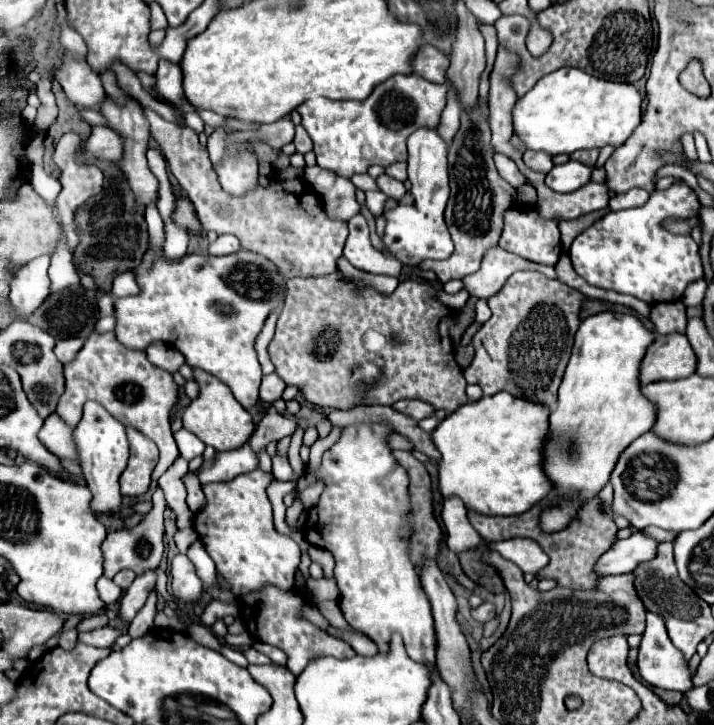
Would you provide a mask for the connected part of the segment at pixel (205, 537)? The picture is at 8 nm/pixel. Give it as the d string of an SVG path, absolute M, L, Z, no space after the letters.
M254 469L234 477L232 481L210 483L202 489L206 505L194 513L192 527L216 563L216 571L228 581L236 597L260 589L266 583L280 589L292 589L294 583L294 573L300 563L300 547L290 537L284 537L274 529L272 505L266 493L272 481L272 473Z

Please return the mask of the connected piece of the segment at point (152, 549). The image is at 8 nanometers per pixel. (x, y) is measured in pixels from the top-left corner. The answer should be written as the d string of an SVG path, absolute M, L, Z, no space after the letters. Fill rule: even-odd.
M158 489L152 497L154 509L144 515L142 523L138 523L134 529L122 529L122 531L112 531L106 535L102 543L102 553L104 553L104 575L114 577L120 569L132 569L136 575L146 573L146 569L156 569L160 565L162 553L164 553L164 509L166 501L162 491Z

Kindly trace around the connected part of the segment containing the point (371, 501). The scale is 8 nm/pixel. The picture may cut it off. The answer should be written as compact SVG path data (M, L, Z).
M352 425L344 427L340 439L322 455L322 465L316 471L316 477L324 481L324 493L316 509L308 513L306 521L306 539L308 543L328 549L334 559L334 577L340 587L340 605L344 619L358 631L366 633L376 645L378 651L388 653L392 633L400 633L406 645L408 655L424 665L436 669L434 661L434 621L430 613L430 603L420 587L420 577L414 565L408 559L408 535L406 513L408 503L408 475L394 463L392 451L386 443L386 437L392 431L386 425Z

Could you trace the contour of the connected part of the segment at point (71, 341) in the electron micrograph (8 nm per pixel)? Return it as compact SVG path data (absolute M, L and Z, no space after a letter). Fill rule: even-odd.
M68 337L68 339L58 339L54 345L54 353L60 363L68 363L70 359L76 357L76 353L82 349L84 339L82 337Z

